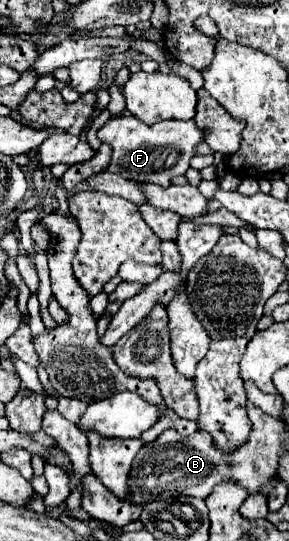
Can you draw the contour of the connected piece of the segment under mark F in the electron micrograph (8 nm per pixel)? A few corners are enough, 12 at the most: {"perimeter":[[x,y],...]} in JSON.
{"perimeter":[[111,118],[99,140],[109,172],[169,186],[185,174],[205,130],[195,120],[147,126]]}

